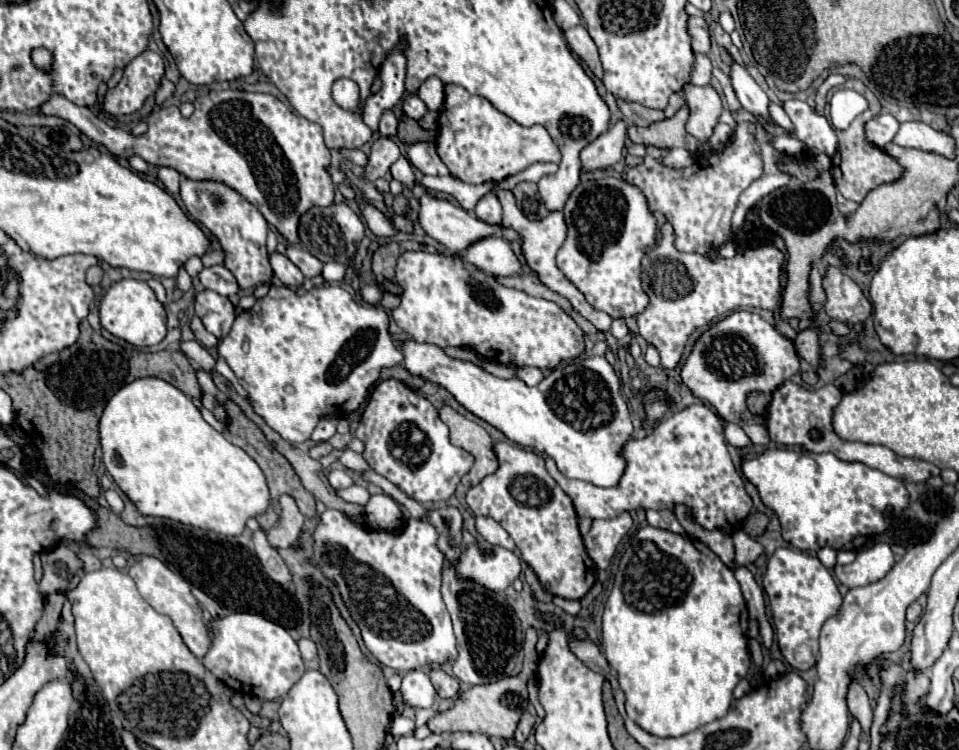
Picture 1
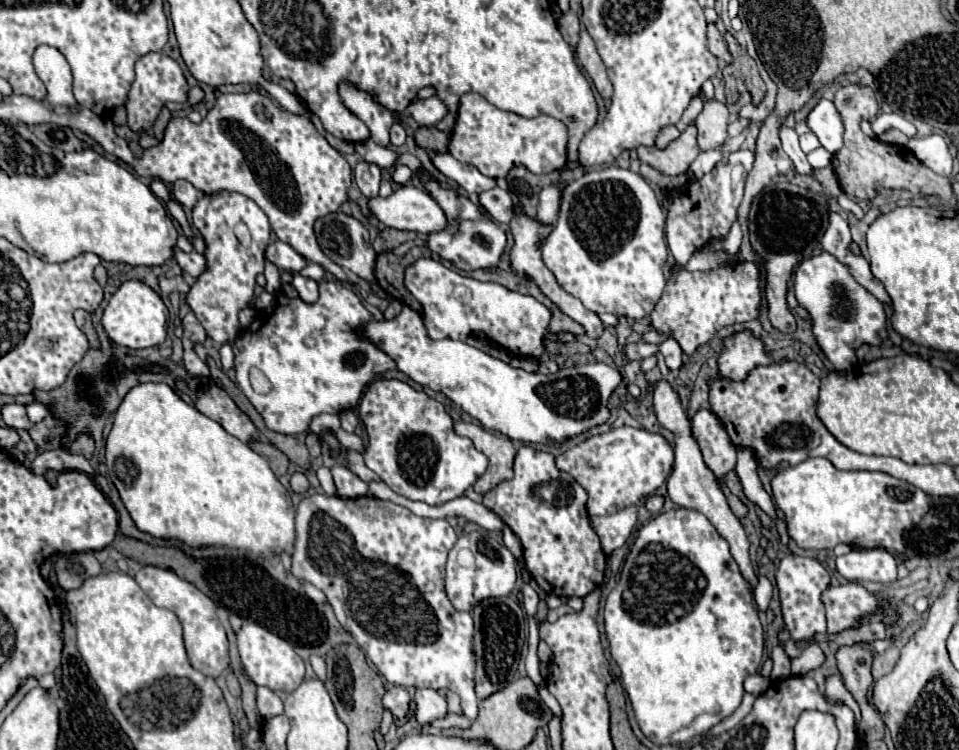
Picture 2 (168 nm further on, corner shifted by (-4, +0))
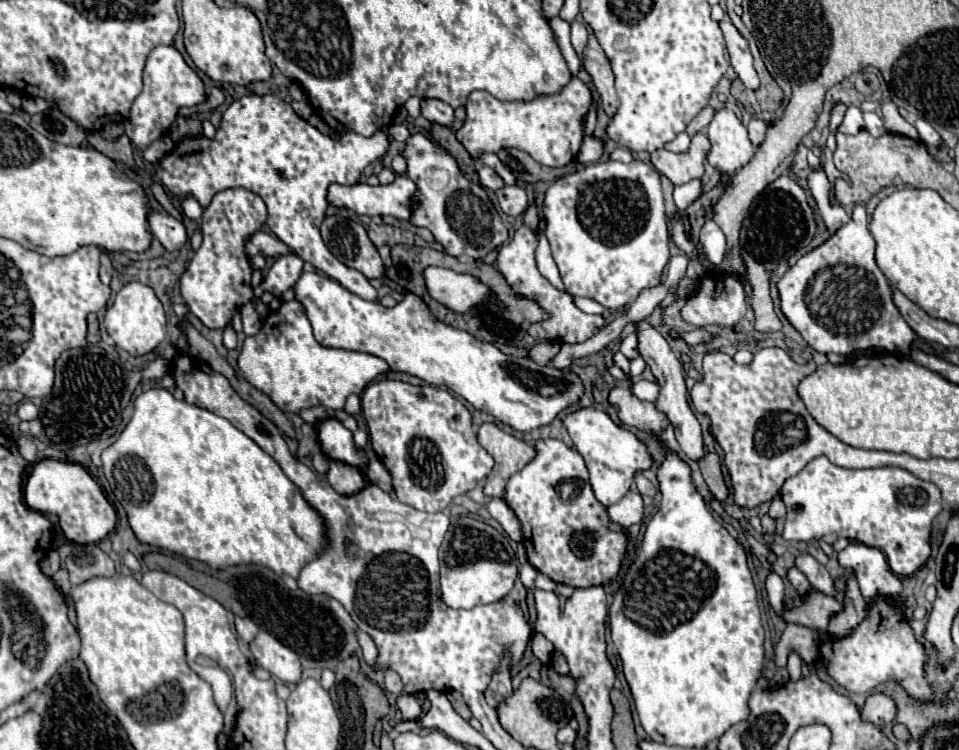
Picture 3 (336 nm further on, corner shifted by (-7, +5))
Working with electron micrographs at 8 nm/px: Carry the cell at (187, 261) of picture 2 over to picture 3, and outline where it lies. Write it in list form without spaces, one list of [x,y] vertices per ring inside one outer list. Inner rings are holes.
[[[151,211],[149,213],[149,229],[167,251],[177,251],[187,241],[183,223],[167,213]]]

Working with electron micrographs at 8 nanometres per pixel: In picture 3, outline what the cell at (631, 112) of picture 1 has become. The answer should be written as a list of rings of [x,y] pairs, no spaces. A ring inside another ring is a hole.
[[[679,133],[673,141],[665,143],[665,147],[673,153],[685,153],[689,149],[689,143],[691,143],[691,137],[687,133]]]

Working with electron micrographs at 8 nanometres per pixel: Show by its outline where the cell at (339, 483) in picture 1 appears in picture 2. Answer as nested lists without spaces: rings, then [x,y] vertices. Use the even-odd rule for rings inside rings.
[[[332,466],[332,476],[338,488],[338,494],[342,498],[358,498],[364,496],[368,490],[366,482],[360,482],[360,478],[356,478],[356,474],[352,474],[346,466]]]

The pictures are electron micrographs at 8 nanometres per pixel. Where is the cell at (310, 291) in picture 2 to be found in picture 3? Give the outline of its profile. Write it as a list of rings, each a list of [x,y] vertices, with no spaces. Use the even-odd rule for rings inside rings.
[[[303,271],[297,283],[293,285],[293,291],[295,291],[295,299],[303,305],[305,315],[311,321],[313,335],[319,341],[319,345],[347,349],[347,351],[363,351],[363,353],[381,357],[383,361],[387,361],[387,365],[393,371],[419,377],[429,385],[445,385],[453,393],[467,399],[475,409],[497,417],[505,425],[511,425],[515,431],[523,433],[523,431],[549,425],[559,411],[563,411],[583,395],[583,383],[573,371],[569,369],[561,371],[551,365],[537,365],[529,357],[517,357],[517,359],[507,357],[495,345],[483,343],[473,335],[469,335],[467,331],[461,331],[457,327],[451,327],[439,321],[425,305],[425,301],[413,293],[407,293],[401,303],[387,309],[377,301],[371,303],[371,301],[363,301],[361,297],[355,297],[345,287],[341,287],[335,279],[315,271]]]

